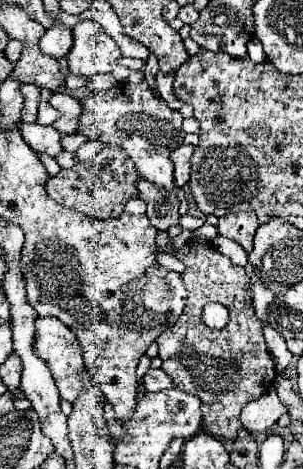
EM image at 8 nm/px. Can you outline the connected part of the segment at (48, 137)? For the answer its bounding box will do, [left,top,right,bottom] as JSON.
[19,123,61,157]

